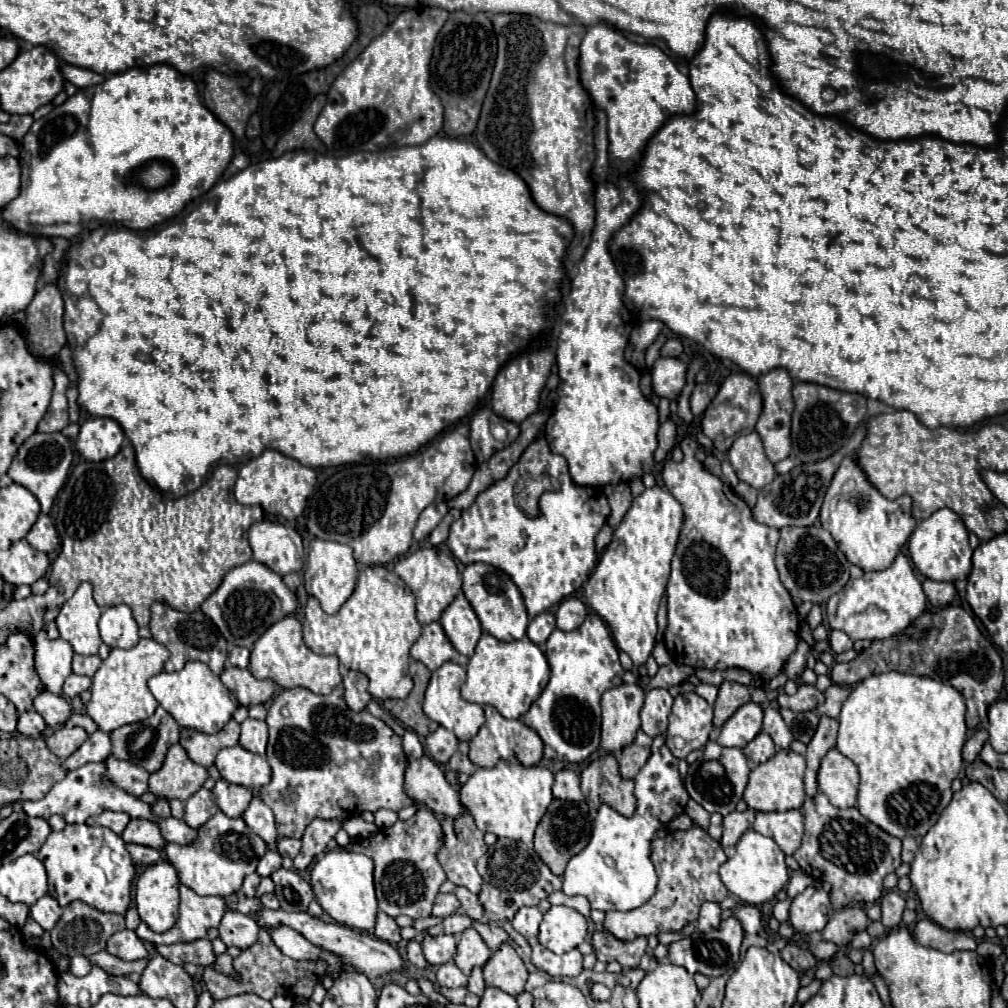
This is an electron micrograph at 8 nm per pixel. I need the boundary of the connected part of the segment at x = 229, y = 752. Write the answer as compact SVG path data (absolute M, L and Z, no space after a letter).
M239 744L223 748L215 758L215 766L221 778L239 786L261 788L271 780L271 768L267 764L267 758L249 752Z

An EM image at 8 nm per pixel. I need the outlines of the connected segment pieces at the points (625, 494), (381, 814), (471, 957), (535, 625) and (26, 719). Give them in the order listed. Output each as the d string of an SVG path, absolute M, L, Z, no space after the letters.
M613 484L613 486L605 486L603 488L607 500L609 500L609 506L611 506L611 516L607 520L607 524L611 528L617 528L619 522L623 520L623 516L627 514L631 502L633 502L633 496L631 496L631 490L627 484Z
M377 810L375 812L375 824L379 826L379 828L383 828L383 826L393 826L397 822L397 812L393 812L393 810Z
M469 928L459 936L459 944L457 944L457 954L455 954L455 964L459 966L459 970L469 976L471 970L475 966L485 966L487 960L491 958L491 950L487 948L487 944L483 942L483 938L479 938L479 934Z
M541 612L529 622L527 636L535 644L543 644L553 630L555 630L555 616L551 612Z
M23 712L19 716L19 724L17 724L17 730L23 734L23 736L31 736L31 738L39 738L43 734L43 730L47 728L45 720L37 714L37 712Z

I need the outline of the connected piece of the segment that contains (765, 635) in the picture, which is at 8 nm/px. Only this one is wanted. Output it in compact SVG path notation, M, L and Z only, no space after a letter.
M685 438L681 442L683 460L667 460L661 472L667 490L679 500L685 512L685 522L667 584L665 646L671 658L679 664L709 670L743 668L767 684L783 672L787 658L795 652L799 642L799 616L773 564L779 530L755 522L751 508L739 496L733 494L733 502L727 500L723 482L707 472L695 458L697 448L699 444L695 440Z

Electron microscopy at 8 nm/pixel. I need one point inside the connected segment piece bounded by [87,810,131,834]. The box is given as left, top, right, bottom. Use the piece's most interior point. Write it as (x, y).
(117, 821)

